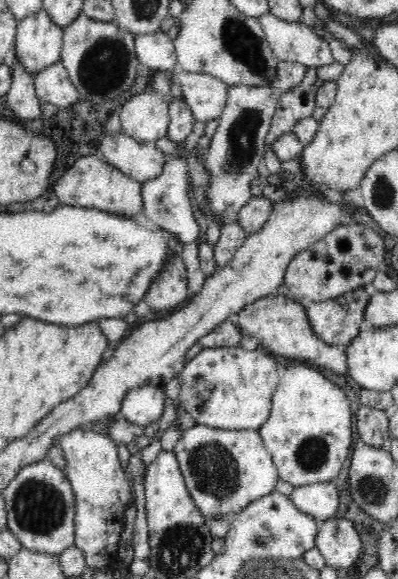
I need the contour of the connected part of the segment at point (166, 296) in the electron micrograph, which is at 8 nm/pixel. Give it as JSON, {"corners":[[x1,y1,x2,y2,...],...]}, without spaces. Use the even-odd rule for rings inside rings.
{"corners":[[179,252,170,253,165,265,150,283,145,302,154,311,176,310,185,305,188,277]]}

